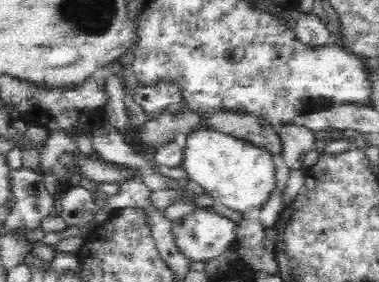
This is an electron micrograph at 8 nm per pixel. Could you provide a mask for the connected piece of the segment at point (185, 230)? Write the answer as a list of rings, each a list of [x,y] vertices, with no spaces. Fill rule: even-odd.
[[[200,207],[181,224],[172,226],[175,243],[191,262],[208,261],[232,249],[235,223],[209,207]]]

